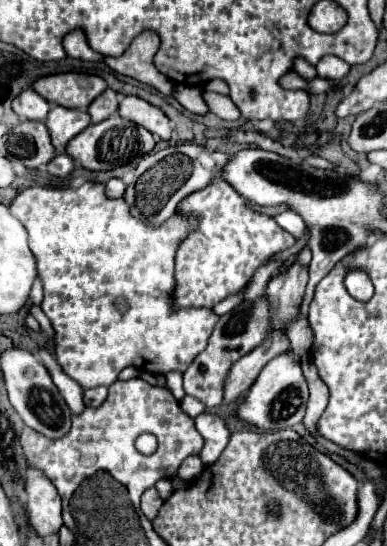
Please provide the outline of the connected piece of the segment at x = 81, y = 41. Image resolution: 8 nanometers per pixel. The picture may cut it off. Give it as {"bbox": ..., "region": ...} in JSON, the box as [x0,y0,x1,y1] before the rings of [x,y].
{"bbox":[64,28,104,62],"region":[[[76,28],[72,32],[66,34],[64,38],[64,50],[70,58],[80,58],[80,60],[90,60],[90,62],[102,62],[104,56],[94,52],[88,44],[86,44],[86,34],[82,32],[82,28]]]}

